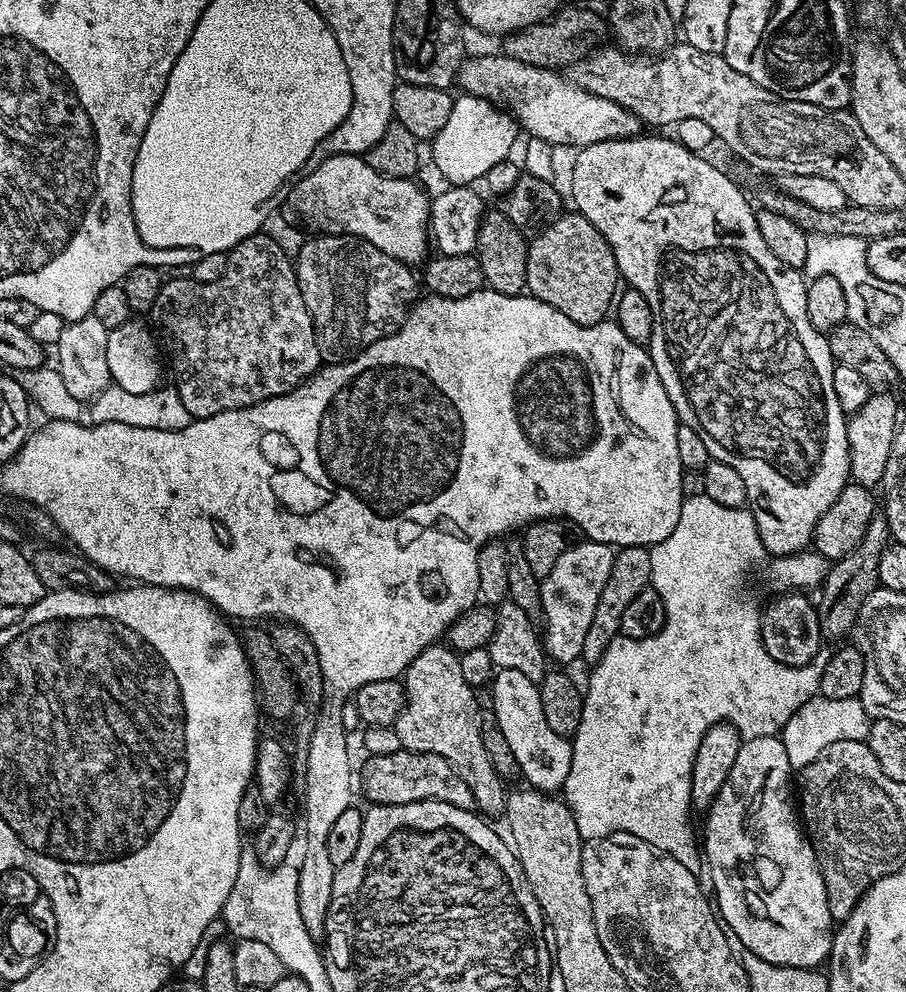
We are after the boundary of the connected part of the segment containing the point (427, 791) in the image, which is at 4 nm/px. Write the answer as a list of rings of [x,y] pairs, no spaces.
[[[405,752],[381,756],[368,756],[364,769],[358,772],[358,784],[364,787],[364,796],[372,804],[405,804],[419,800],[445,800],[459,808],[471,809],[474,805],[474,794],[470,794],[470,786],[462,782],[462,778],[450,766],[446,758],[438,758],[438,754],[425,752]]]

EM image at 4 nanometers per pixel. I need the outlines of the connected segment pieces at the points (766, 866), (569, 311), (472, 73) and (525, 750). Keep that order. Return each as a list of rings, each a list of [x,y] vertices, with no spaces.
[[[779,735],[744,740],[741,743],[738,758],[734,758],[734,766],[730,766],[730,774],[722,788],[713,797],[712,803],[708,805],[706,815],[708,815],[708,821],[704,824],[704,836],[702,832],[702,852],[706,857],[710,872],[712,868],[712,884],[717,892],[714,900],[718,905],[719,915],[726,921],[727,927],[733,933],[736,931],[740,935],[742,943],[748,944],[749,953],[762,957],[766,962],[782,964],[785,968],[819,969],[827,961],[832,950],[834,921],[828,909],[826,886],[816,861],[816,851],[812,849],[811,840],[802,831],[802,824],[798,819],[797,809],[794,807],[794,769],[790,766],[790,758],[786,758],[786,746]]]
[[[565,211],[555,220],[544,225],[531,237],[528,245],[527,291],[537,300],[546,302],[579,324],[599,324],[609,315],[618,296],[616,280],[621,279],[620,268],[610,242],[580,212]]]
[[[499,54],[499,56],[472,56],[461,63],[458,71],[458,84],[469,96],[477,96],[483,100],[489,100],[498,108],[503,108],[509,113],[521,129],[529,133],[529,137],[544,140],[547,144],[559,146],[559,144],[573,144],[573,149],[579,150],[586,144],[597,144],[603,140],[627,140],[641,135],[641,117],[628,108],[622,107],[618,102],[611,101],[608,97],[602,97],[590,89],[581,88],[571,79],[565,80],[563,75],[551,76],[549,68],[539,68],[536,65],[527,64],[520,68],[522,62],[512,64],[515,59],[512,56]]]
[[[506,668],[495,673],[492,690],[492,711],[502,727],[502,734],[505,735],[510,750],[514,751],[519,773],[524,774],[535,791],[545,794],[559,791],[569,776],[572,743],[569,739],[552,732],[547,726],[540,686],[530,681],[526,674]]]

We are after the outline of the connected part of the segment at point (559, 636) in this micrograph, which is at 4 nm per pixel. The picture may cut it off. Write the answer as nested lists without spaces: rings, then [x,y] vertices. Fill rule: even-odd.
[[[587,538],[581,541],[581,544],[580,541],[573,543],[566,554],[554,562],[554,570],[550,570],[550,574],[540,580],[540,605],[544,607],[543,617],[548,620],[546,652],[553,661],[564,664],[581,659],[584,639],[590,631],[590,622],[594,622],[598,598],[602,598],[602,590],[606,587],[616,561],[613,545]]]

